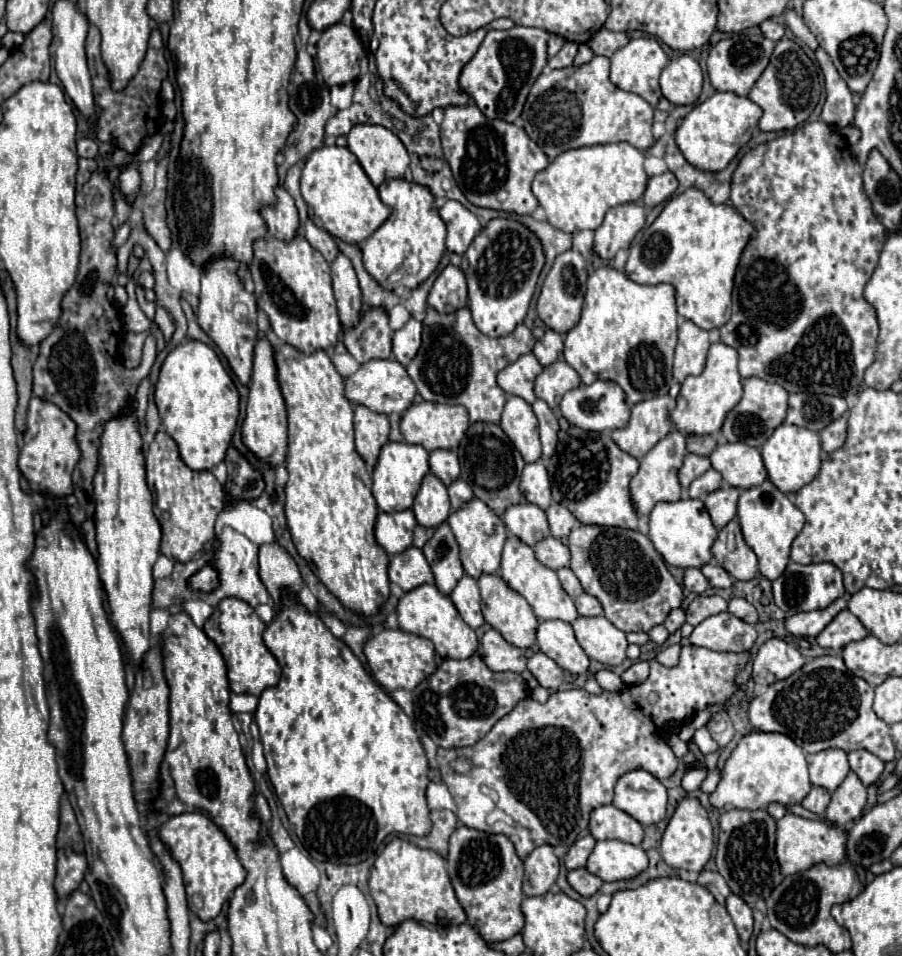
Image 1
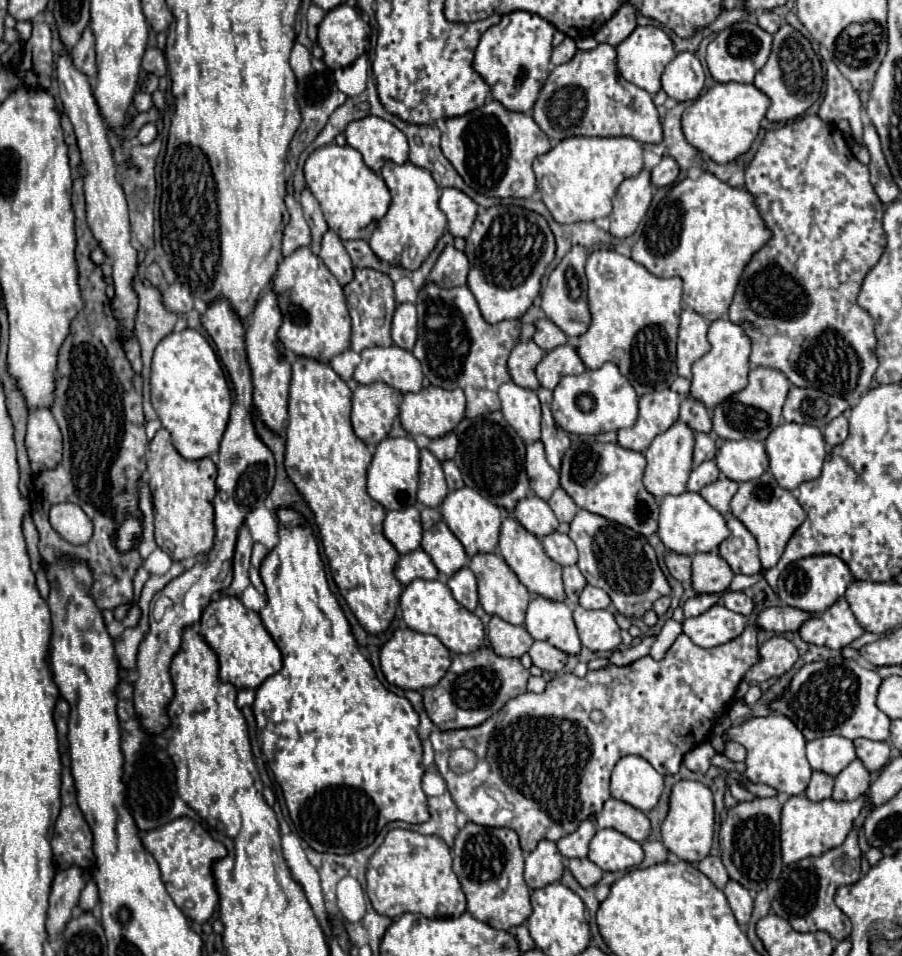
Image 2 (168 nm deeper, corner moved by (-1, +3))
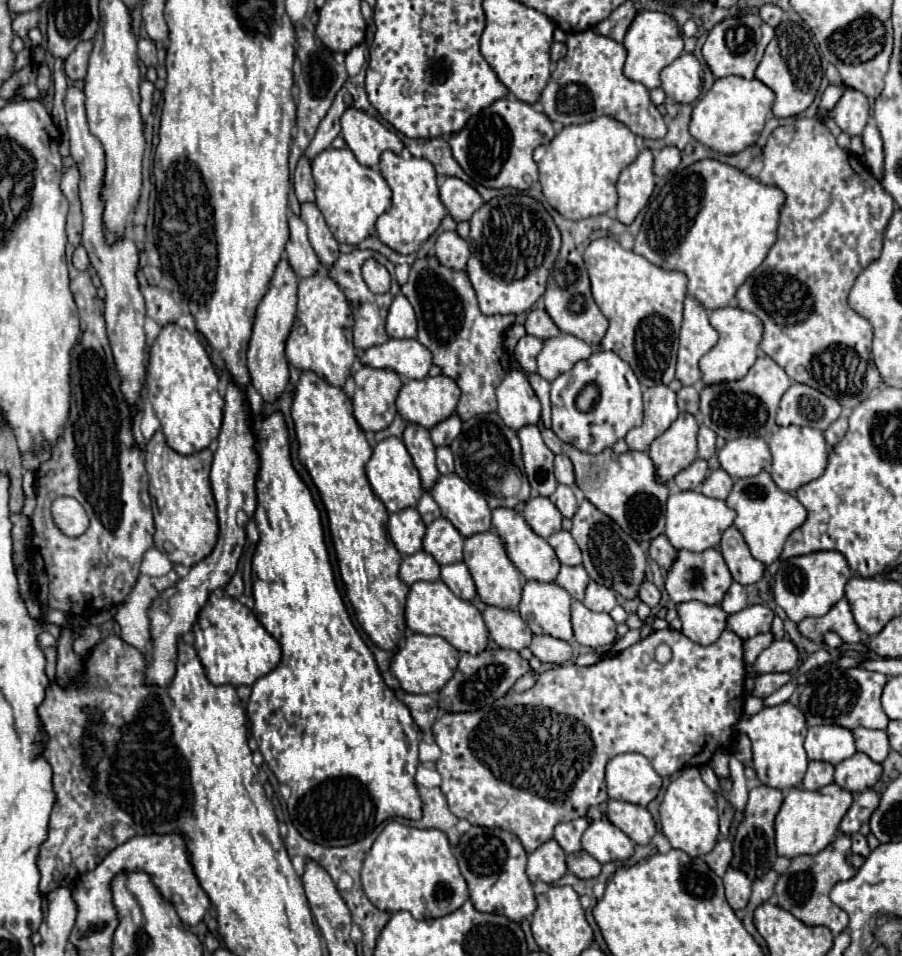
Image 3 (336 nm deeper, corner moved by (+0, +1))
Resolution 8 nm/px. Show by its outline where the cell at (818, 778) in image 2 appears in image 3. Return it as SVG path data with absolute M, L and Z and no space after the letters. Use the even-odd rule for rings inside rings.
M811 760L803 778L803 786L807 790L819 790L821 786L827 786L829 782L833 782L833 764Z

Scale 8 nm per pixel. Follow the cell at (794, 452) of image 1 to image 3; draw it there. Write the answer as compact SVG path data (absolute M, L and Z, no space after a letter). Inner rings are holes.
M785 426L777 428L769 440L769 448L773 454L771 478L785 492L795 492L803 484L819 478L827 466L827 444L821 430L803 428L803 426Z

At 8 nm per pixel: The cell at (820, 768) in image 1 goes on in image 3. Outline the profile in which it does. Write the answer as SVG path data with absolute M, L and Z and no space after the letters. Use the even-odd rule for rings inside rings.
M811 726L805 736L805 750L809 760L825 760L839 764L845 758L851 758L857 748L853 734L843 726Z

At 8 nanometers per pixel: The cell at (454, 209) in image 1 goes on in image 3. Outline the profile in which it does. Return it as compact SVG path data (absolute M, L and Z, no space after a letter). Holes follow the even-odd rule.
M447 176L443 180L441 200L455 222L469 220L473 216L473 212L483 206L483 198L479 196L479 192L455 176Z

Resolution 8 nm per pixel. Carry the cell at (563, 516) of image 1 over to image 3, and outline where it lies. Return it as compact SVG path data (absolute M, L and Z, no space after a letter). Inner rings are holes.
M559 484L557 490L555 490L549 498L551 498L551 502L561 510L561 514L563 514L565 518L573 518L575 510L577 510L577 498L575 498L575 494L573 494L573 490L571 490L569 486Z

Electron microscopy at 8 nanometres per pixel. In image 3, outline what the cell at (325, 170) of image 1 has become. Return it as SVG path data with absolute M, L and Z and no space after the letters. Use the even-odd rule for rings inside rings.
M327 148L321 154L317 154L313 158L313 178L315 204L323 212L325 222L337 242L357 246L371 234L377 218L389 208L391 190L385 178L381 178L379 170L361 166L349 148Z

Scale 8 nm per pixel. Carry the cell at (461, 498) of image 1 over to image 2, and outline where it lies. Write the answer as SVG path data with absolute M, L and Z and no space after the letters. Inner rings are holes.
M452 460L444 462L444 464L442 464L442 468L444 468L446 482L448 482L448 488L450 488L450 490L454 490L454 488L462 488L462 486L464 486L462 476L460 476L460 472L458 472L458 468L456 468L456 464L454 464Z

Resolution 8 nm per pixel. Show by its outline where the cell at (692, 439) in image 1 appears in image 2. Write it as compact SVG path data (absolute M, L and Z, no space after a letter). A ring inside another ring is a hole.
M686 398L680 406L680 420L684 424L688 424L688 428L692 428L694 432L712 432L712 418L708 414L706 408L702 408L702 404L698 404L696 400Z

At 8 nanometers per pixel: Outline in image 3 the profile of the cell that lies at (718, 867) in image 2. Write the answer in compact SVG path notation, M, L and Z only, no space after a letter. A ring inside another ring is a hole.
M719 840L715 844L715 848L709 854L705 854L705 862L711 866L711 870L715 870L717 876L723 876L729 862L731 862L731 856L733 856L731 842L729 840Z

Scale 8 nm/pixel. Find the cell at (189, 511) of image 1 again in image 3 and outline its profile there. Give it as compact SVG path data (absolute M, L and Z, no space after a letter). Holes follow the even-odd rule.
M157 430L147 442L145 468L149 477L148 491L154 516L155 548L165 552L165 546L169 544L173 550L167 552L167 558L173 564L183 564L191 568L205 556L209 556L217 542L217 508L209 484L211 464L213 452L209 448L189 456L177 454L167 446L161 430Z

